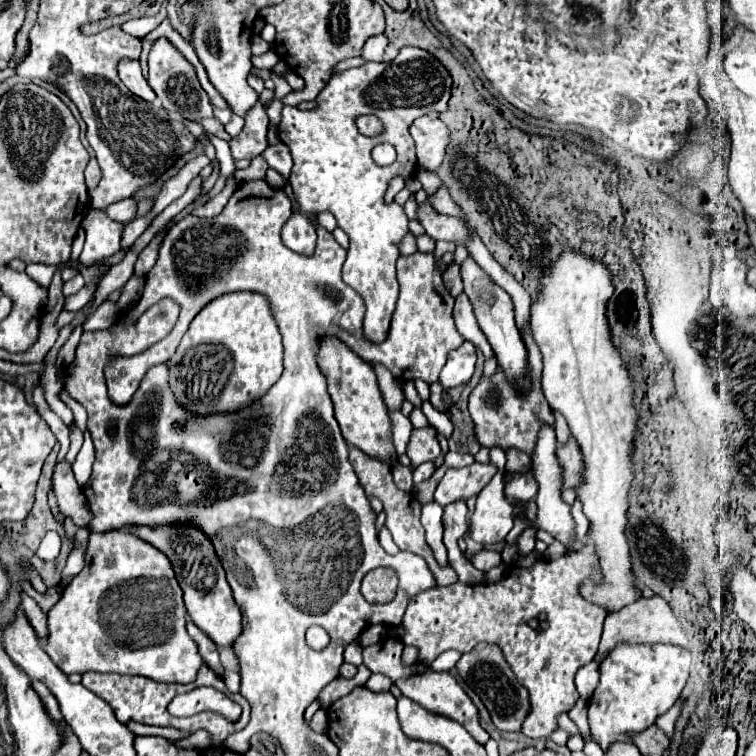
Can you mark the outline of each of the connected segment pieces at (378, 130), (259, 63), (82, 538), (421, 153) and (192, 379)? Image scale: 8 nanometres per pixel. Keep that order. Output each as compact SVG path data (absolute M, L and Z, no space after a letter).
M366 114L366 116L358 116L356 118L356 126L360 130L360 134L364 136L378 136L384 132L384 126L380 122L378 116L372 116L372 114Z
M272 50L262 55L252 55L251 61L254 67L272 70L276 63L279 61L278 56Z
M80 528L74 540L74 548L68 556L68 564L62 572L62 576L76 576L82 568L84 568L84 554L86 554L86 546L88 546L88 538L90 538L90 530L88 528Z
M422 116L414 120L414 124L410 126L410 134L416 140L418 162L426 170L438 170L446 158L446 148L452 140L448 126L436 116Z
M232 292L212 300L202 312L192 320L188 332L184 334L176 354L170 364L170 380L174 394L180 404L186 404L196 416L206 416L214 412L230 412L230 408L240 408L242 404L250 404L250 400L258 400L274 380L282 374L282 334L270 312L270 302L266 296L256 292Z

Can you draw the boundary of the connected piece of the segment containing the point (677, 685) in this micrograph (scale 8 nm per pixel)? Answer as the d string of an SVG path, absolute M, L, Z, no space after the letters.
M616 644L600 662L600 684L590 698L590 740L606 752L614 742L632 742L626 738L630 732L650 728L678 700L688 680L690 660L688 650L672 644Z

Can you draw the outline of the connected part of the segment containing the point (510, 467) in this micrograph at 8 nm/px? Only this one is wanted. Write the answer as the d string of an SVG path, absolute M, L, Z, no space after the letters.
M506 452L506 456L508 456L506 472L526 472L526 470L530 470L530 456L526 456L524 452Z

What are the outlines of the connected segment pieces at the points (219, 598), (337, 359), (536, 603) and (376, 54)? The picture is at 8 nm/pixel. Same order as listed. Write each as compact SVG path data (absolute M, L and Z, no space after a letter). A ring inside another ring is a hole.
M172 526L172 528L130 528L136 536L142 536L146 542L154 544L158 550L162 550L176 572L176 578L180 582L180 588L184 590L184 604L186 612L192 618L192 622L202 628L218 646L232 646L234 640L242 632L242 612L238 604L232 598L230 584L226 582L224 568L210 544L210 540L196 528L190 526ZM196 562L196 574L192 572L192 566Z
M324 340L318 354L318 366L328 380L328 392L334 402L334 412L342 436L348 440L350 446L362 450L368 456L374 456L374 460L382 460L392 466L396 462L396 448L392 444L392 422L382 392L378 388L376 374L366 362L358 360L358 356L348 350L350 348L346 348L340 340Z
M580 550L580 552L568 552L564 558L560 560L540 560L538 564L534 564L532 568L520 568L520 566L510 566L504 574L504 578L500 582L494 582L494 584L464 584L464 582L454 582L450 586L438 586L438 588L430 588L426 592L420 592L418 596L414 596L408 604L408 610L404 614L404 620L402 620L402 628L398 628L398 632L404 630L404 636L402 636L402 642L404 644L410 644L410 646L416 646L420 650L418 654L418 662L424 662L424 664L432 664L442 652L446 650L458 650L458 652L470 652L478 642L492 642L492 644L498 644L500 650L504 652L504 658L508 660L508 664L512 666L518 682L522 686L528 688L530 692L530 714L528 718L524 720L524 726L522 726L522 732L528 736L528 738L548 738L556 728L558 728L558 716L560 714L566 714L578 700L578 692L576 692L576 686L574 686L574 674L578 672L578 668L582 668L584 664L588 664L590 660L594 660L596 652L598 652L598 644L600 644L600 636L602 636L602 624L604 624L604 618L606 618L606 610L596 606L596 604L590 604L586 600L582 600L578 588L580 588L580 582L586 578L586 576L594 576L594 552L586 552L586 550Z
M384 34L370 36L370 38L366 40L366 44L364 44L362 58L364 58L364 60L374 60L374 62L380 62L386 46L388 46L388 38L386 38Z

